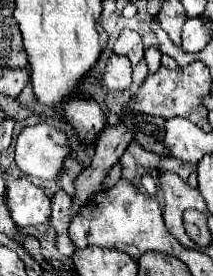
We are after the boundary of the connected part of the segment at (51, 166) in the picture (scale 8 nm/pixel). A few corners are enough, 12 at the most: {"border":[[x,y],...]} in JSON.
{"border":[[32,125],[16,139],[16,165],[30,177],[56,179],[66,133]]}

